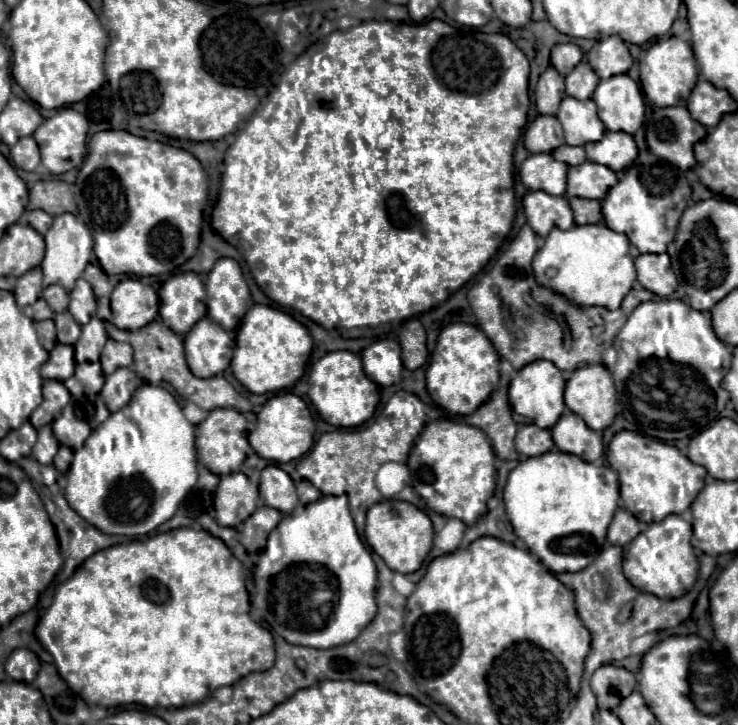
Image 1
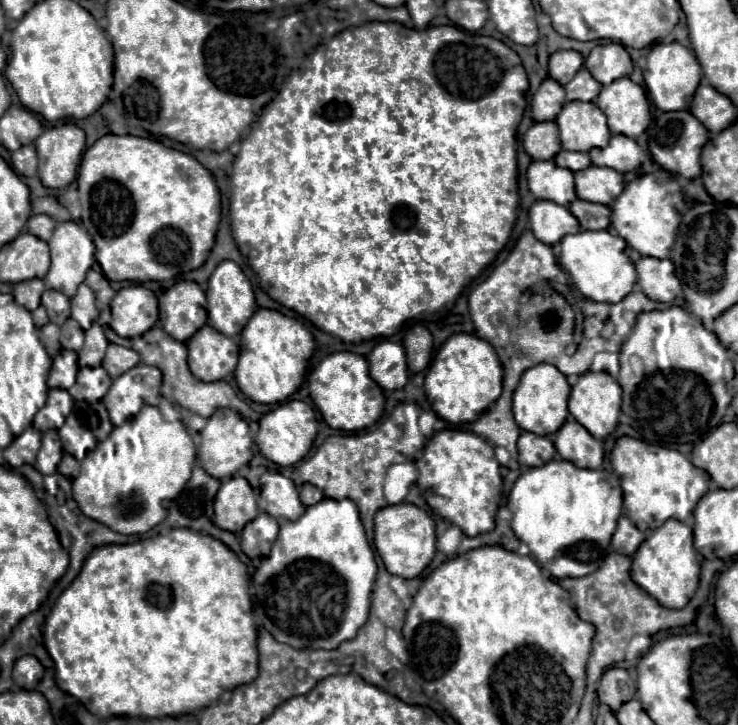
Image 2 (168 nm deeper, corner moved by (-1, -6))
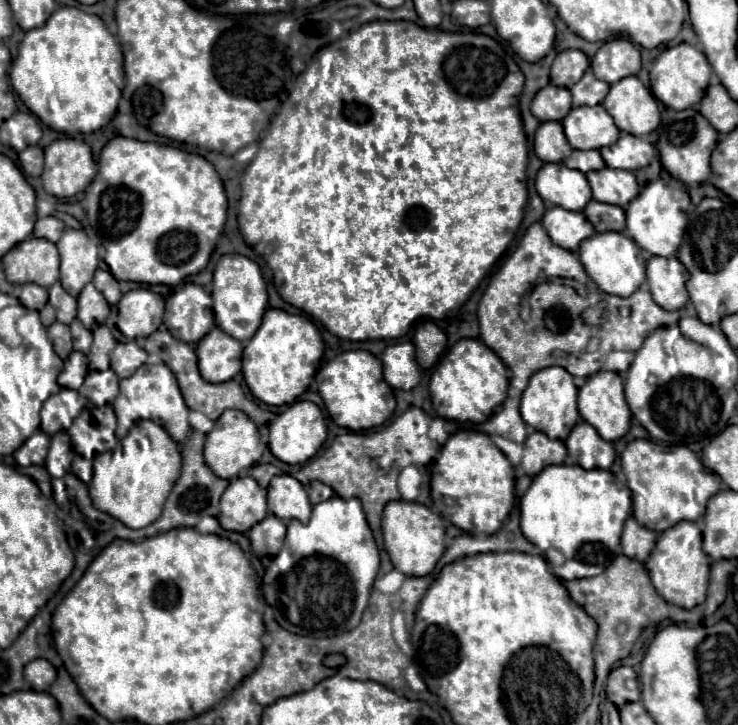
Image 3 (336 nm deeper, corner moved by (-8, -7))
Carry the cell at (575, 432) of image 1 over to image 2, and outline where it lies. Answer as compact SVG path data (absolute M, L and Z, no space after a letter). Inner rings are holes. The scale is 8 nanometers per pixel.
M567 420L553 436L555 448L563 460L581 468L599 468L603 462L603 440L593 438L579 422Z

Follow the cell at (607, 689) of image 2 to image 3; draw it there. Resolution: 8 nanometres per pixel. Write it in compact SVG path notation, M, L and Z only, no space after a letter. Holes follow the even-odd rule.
M624 665L612 669L612 673L608 677L608 685L606 685L606 695L616 707L624 707L630 701L638 701L640 685L638 685L636 671L632 667L624 667Z

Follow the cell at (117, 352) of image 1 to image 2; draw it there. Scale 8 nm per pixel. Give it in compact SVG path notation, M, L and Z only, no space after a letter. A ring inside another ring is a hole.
M111 344L107 348L107 354L103 358L103 368L107 370L107 374L115 380L117 376L125 374L125 370L131 370L133 366L139 364L139 354L131 348L125 348L125 346L117 346L117 344Z

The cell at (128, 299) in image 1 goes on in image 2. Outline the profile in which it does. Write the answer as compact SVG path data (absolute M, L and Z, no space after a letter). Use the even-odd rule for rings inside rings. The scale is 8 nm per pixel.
M133 284L117 292L117 296L111 300L111 312L111 328L119 336L141 336L153 328L159 318L158 299L149 288Z

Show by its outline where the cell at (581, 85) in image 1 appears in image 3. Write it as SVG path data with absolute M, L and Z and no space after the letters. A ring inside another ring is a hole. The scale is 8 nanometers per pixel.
M586 69L584 77L570 89L572 99L574 99L574 107L580 105L600 105L604 101L604 97L608 95L610 85L596 79L592 69Z

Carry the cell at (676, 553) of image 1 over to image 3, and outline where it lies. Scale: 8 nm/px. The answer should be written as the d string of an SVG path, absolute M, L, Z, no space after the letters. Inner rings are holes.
M680 521L668 531L660 533L656 547L644 567L650 573L652 585L656 587L658 595L666 599L672 605L678 605L682 609L692 609L706 599L708 591L708 577L710 577L710 559L702 551L702 533L696 523L692 521Z

